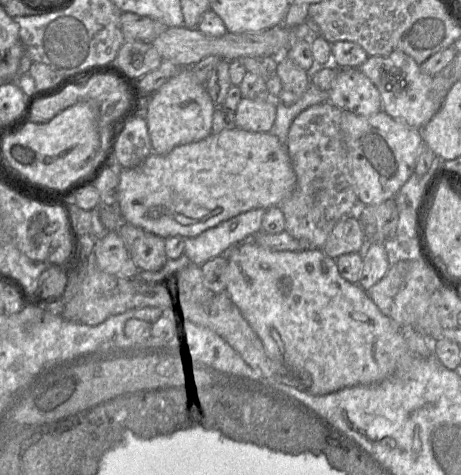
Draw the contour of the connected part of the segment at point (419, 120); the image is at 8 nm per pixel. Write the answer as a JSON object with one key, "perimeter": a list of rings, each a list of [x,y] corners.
{"perimeter":[[[394,51],[388,56],[369,56],[359,71],[368,77],[378,89],[382,99],[382,110],[397,121],[403,121],[412,128],[422,129],[436,114],[436,104],[431,99],[432,76],[424,74],[420,65],[401,51]]]}

